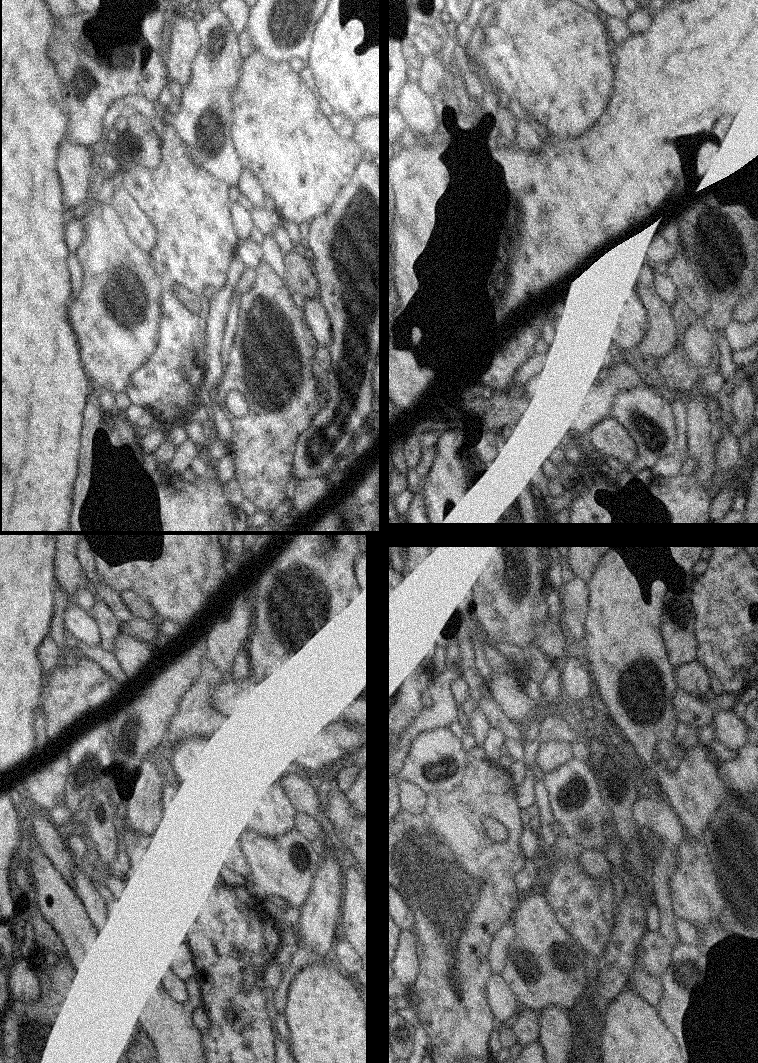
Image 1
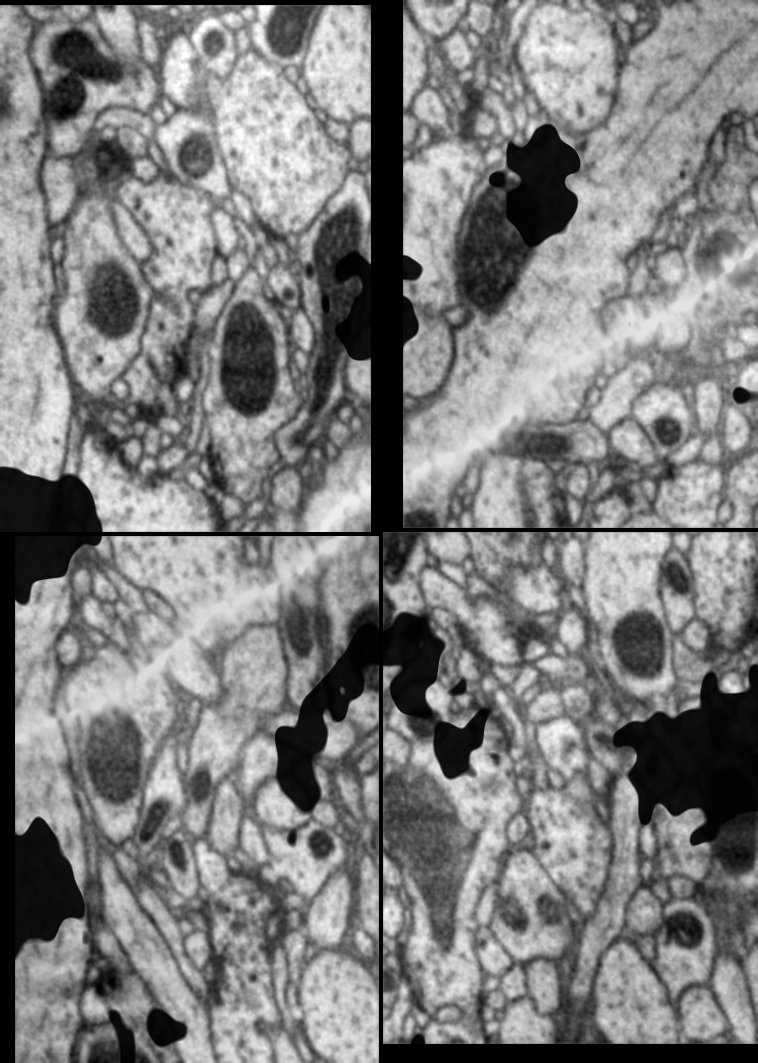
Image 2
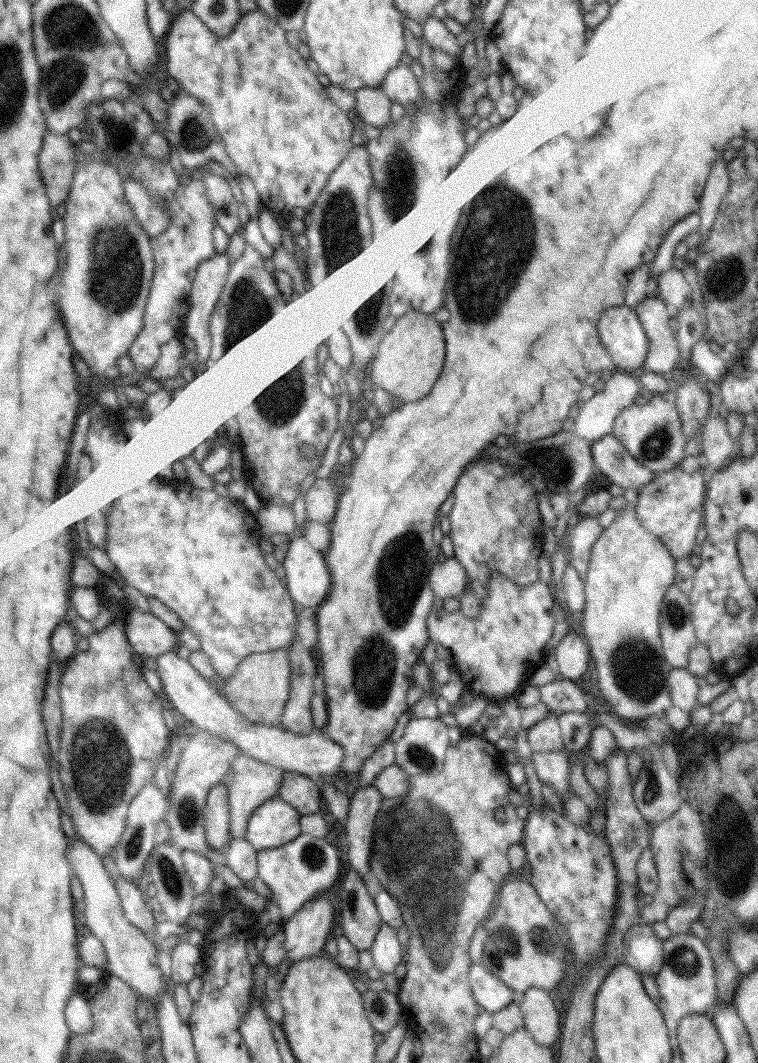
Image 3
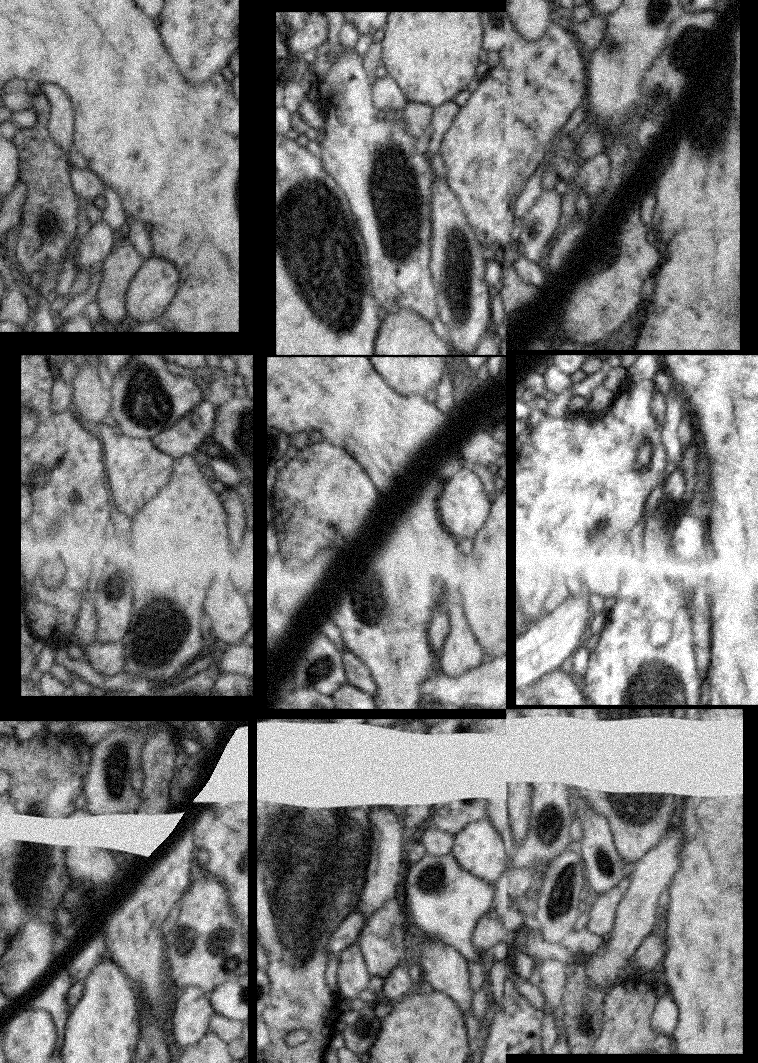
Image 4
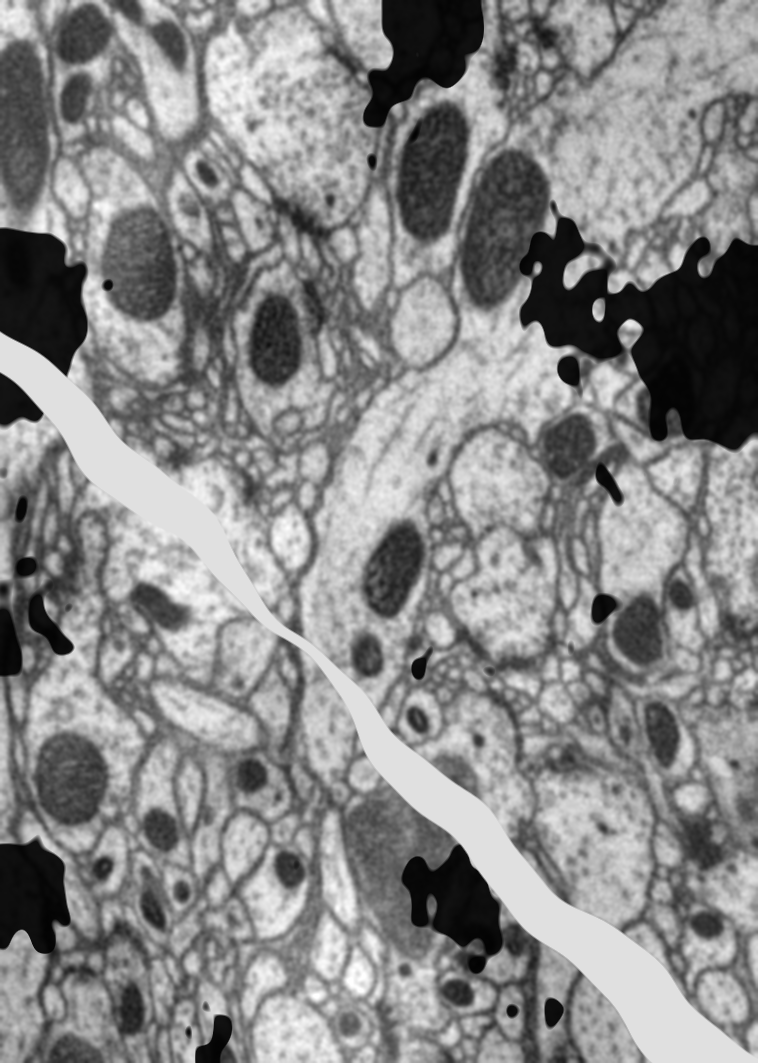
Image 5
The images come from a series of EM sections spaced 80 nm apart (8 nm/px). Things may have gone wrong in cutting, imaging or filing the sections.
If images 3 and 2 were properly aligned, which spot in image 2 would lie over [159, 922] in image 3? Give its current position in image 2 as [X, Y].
[173, 911]

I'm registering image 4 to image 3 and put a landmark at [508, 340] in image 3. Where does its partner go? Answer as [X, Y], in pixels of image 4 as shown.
[309, 342]

